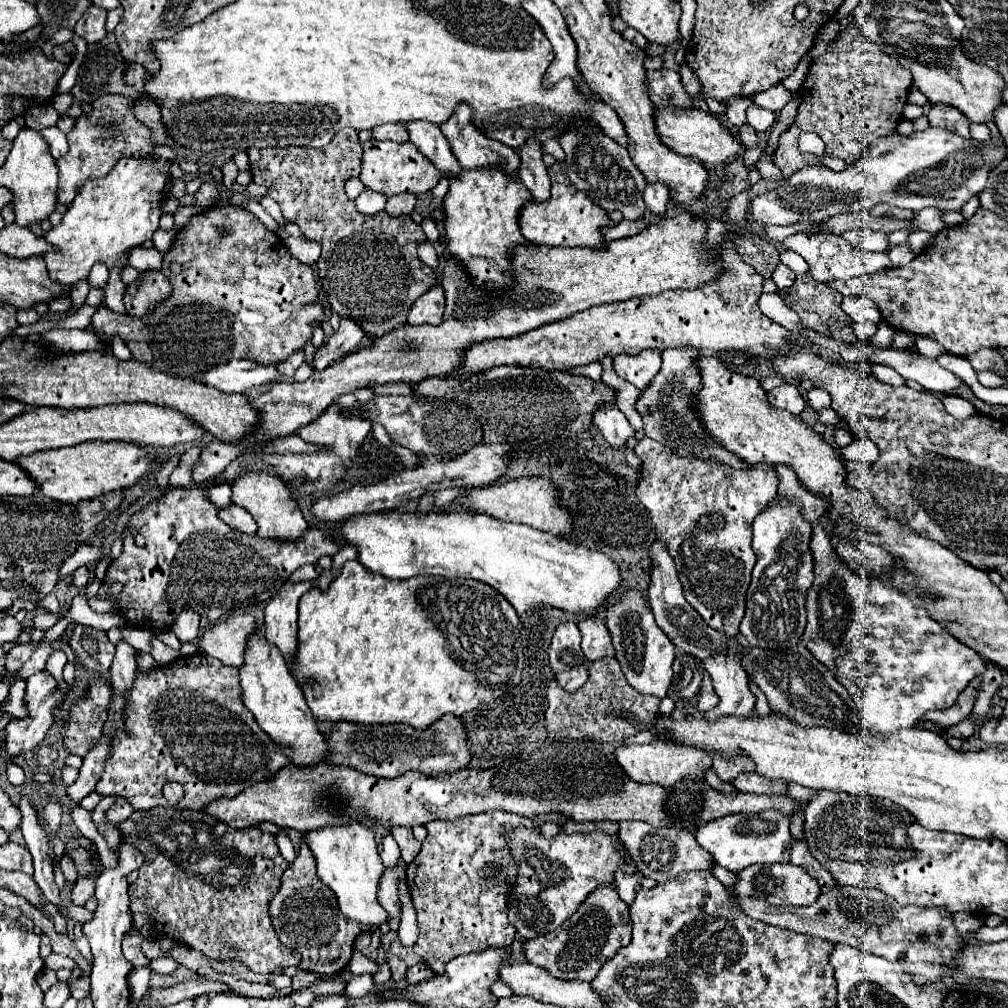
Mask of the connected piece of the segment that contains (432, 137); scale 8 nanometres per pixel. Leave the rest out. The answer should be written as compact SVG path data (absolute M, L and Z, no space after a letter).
M415 121L415 123L407 123L405 125L409 135L411 135L411 143L449 179L459 177L461 175L461 167L459 161L455 161L455 155L451 151L451 145L447 143L445 135L441 133L441 129L433 123L427 121Z

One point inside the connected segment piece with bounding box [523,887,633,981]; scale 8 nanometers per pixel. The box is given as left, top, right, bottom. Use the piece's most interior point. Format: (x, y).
(576, 952)

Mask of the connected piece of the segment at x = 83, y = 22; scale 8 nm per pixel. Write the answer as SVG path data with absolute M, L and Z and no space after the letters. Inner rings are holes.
M91 5L85 15L77 21L75 25L75 33L85 39L87 43L99 43L107 33L105 33L105 19L107 19L107 11L99 9L95 5Z

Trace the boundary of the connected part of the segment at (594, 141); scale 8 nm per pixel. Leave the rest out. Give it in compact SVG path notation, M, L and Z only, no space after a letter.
M585 123L579 135L561 135L559 145L567 155L567 177L577 189L585 191L589 199L605 211L621 211L625 219L643 219L643 213L647 209L643 203L645 177L637 171L625 147L617 145L591 123Z

